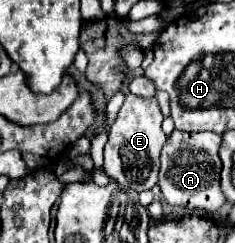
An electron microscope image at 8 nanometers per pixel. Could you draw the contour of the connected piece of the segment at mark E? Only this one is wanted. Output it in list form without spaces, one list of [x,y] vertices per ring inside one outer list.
[[[126,95],[126,101],[120,107],[118,119],[110,127],[108,143],[104,147],[104,171],[112,181],[120,181],[120,185],[138,193],[152,189],[158,183],[160,151],[168,139],[160,129],[162,119],[164,117],[156,97],[142,99],[136,95]]]

